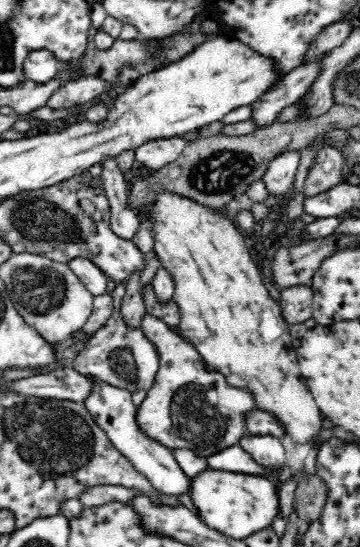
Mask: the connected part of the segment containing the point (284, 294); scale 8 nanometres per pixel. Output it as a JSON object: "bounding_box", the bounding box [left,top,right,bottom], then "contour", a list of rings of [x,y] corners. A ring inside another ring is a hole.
{"bounding_box":[279,284,313,325],"contour":[[[309,284],[280,290],[279,306],[288,325],[304,323],[313,316],[313,296]]]}

